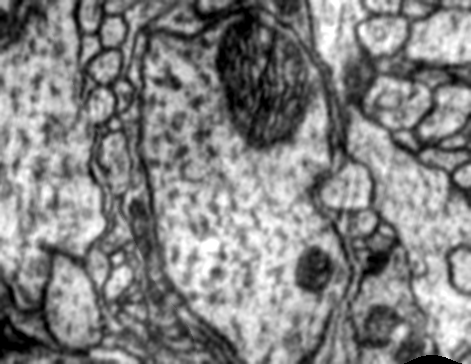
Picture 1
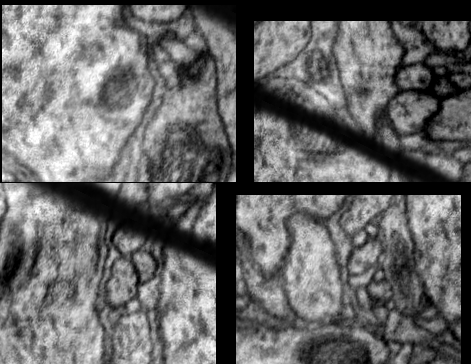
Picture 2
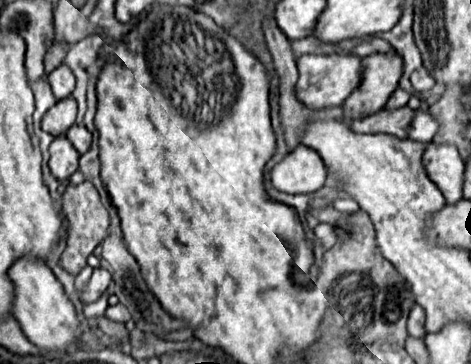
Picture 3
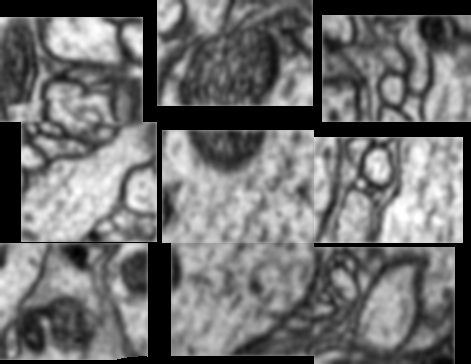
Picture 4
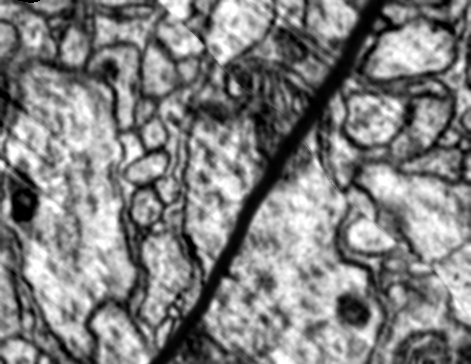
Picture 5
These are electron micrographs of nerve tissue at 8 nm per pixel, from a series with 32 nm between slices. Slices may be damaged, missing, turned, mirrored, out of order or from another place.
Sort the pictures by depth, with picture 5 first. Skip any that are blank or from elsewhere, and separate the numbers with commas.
5, 3, 2, 4, 1

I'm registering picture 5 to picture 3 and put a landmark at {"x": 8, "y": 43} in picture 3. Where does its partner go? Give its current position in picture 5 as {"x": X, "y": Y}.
{"x": 97, "y": 92}

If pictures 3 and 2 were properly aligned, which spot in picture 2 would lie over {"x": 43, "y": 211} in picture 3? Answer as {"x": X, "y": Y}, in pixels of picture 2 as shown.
{"x": 87, "y": 339}

